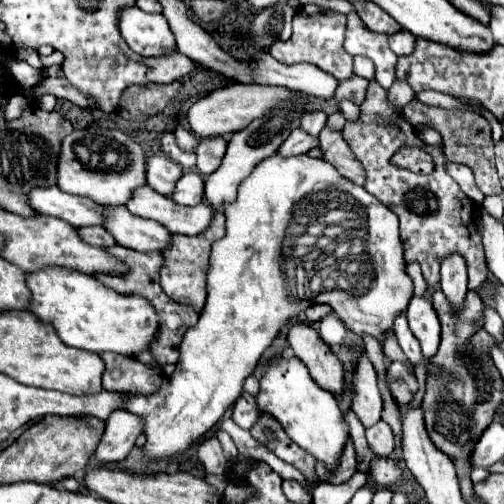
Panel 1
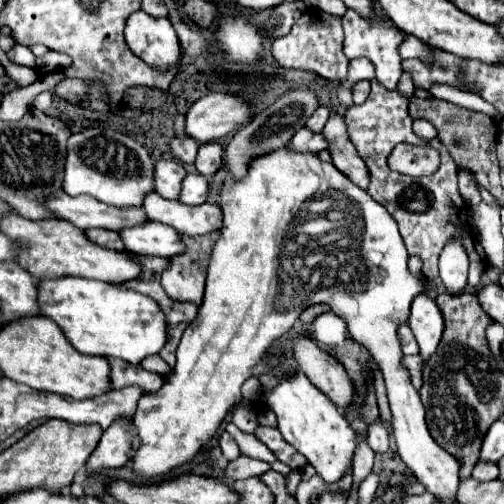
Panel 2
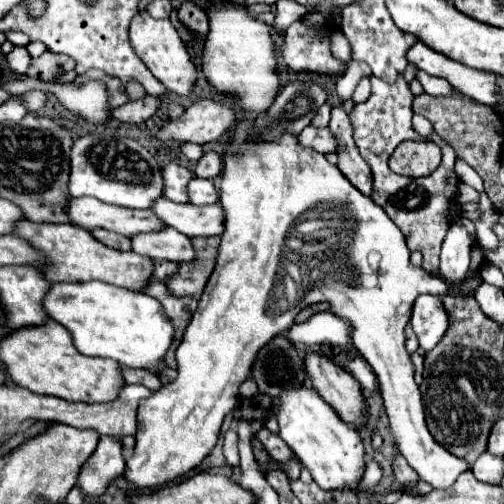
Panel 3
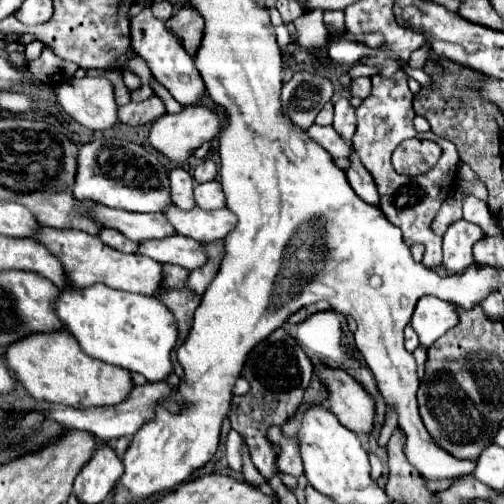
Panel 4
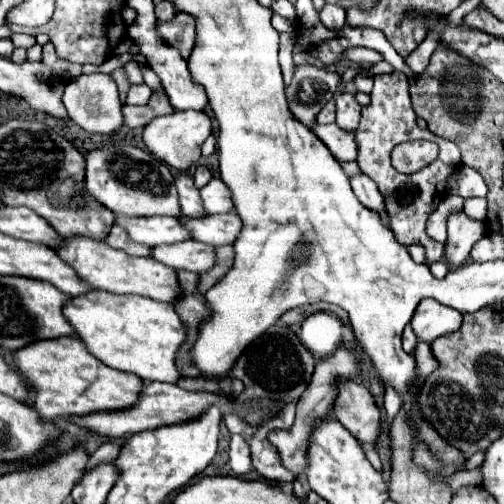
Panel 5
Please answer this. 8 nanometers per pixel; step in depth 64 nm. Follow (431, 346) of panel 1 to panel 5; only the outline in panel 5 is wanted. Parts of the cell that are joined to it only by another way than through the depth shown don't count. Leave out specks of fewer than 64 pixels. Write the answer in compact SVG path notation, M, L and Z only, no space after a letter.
M426 298L418 304L410 326L416 332L418 340L424 342L434 342L442 334L450 334L458 330L462 324L462 314L454 308L448 308L432 298Z

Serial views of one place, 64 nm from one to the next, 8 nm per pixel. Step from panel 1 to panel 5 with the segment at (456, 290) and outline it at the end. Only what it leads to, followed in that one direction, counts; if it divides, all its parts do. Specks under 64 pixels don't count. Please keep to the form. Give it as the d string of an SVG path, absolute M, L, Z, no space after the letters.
M456 210L448 216L448 242L446 262L450 266L462 266L470 258L472 246L486 234L484 222L466 216L464 210Z

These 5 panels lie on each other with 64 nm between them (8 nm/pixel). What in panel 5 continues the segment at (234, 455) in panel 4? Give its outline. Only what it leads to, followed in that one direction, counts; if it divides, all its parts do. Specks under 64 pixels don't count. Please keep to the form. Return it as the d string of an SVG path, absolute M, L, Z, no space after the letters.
M234 434L230 440L230 466L236 476L244 476L252 470L248 442L242 440L238 434Z

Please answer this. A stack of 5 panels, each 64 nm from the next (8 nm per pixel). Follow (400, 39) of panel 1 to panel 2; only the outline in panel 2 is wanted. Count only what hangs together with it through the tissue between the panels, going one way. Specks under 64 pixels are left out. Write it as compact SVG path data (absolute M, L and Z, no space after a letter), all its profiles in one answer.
M406 34L406 38L404 38L404 42L400 44L400 56L404 58L404 60L408 60L408 58L424 58L424 62L426 64L434 64L434 56L432 56L432 50L424 44L424 42L420 42L418 38L414 38L414 36L410 36L410 34Z

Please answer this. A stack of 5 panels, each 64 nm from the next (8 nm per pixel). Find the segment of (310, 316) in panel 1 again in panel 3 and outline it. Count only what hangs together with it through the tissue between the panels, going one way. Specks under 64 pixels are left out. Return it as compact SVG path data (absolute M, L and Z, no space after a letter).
M320 302L320 304L312 304L312 306L308 306L308 308L304 308L298 316L296 316L296 324L300 324L300 322L306 322L310 316L314 316L314 314L318 314L318 312L322 312L322 310L330 310L330 304L326 304L326 302Z

